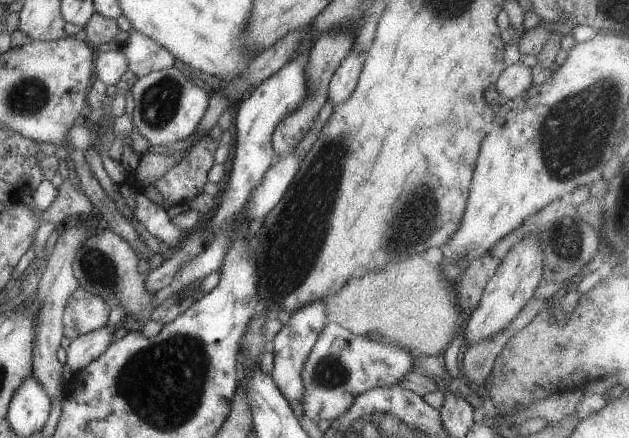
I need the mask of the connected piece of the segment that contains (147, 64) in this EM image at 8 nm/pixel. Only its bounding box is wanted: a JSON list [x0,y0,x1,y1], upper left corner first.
[119,29,175,78]

